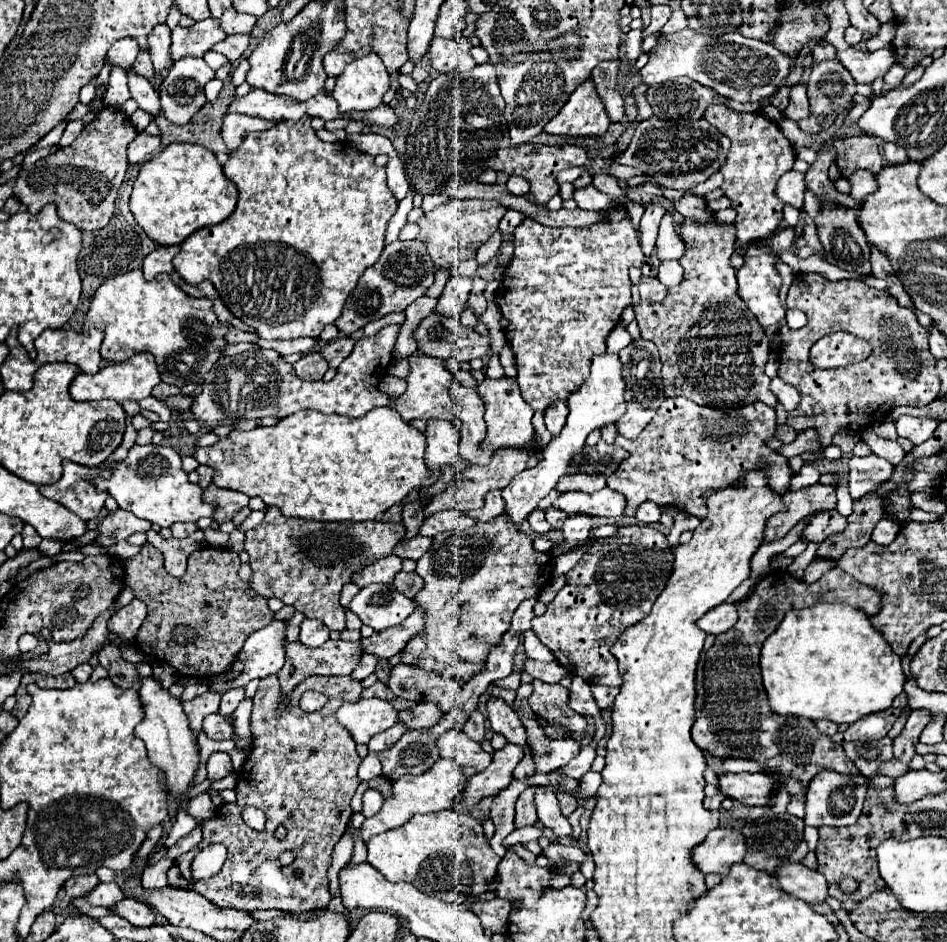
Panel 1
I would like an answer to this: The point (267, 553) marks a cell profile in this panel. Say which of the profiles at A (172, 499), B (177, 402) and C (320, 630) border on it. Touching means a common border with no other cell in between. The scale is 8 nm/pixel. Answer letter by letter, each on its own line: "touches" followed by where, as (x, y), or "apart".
A: apart
B: apart
C: touches (319, 620)

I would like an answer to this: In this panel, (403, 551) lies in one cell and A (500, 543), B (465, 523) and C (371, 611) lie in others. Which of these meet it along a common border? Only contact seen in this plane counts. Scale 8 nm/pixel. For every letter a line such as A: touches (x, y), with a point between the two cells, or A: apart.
A: touches (427, 549)
B: touches (425, 535)
C: apart

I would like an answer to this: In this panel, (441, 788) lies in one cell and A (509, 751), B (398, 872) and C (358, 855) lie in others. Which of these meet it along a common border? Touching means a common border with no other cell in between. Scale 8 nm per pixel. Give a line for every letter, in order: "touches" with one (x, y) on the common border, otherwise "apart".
A: touches (460, 794)
B: touches (407, 820)
C: touches (362, 838)

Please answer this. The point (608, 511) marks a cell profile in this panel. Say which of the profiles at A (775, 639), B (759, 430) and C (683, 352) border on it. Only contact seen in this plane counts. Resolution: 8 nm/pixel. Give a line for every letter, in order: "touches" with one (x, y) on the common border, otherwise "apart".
A: apart
B: touches (621, 494)
C: apart

